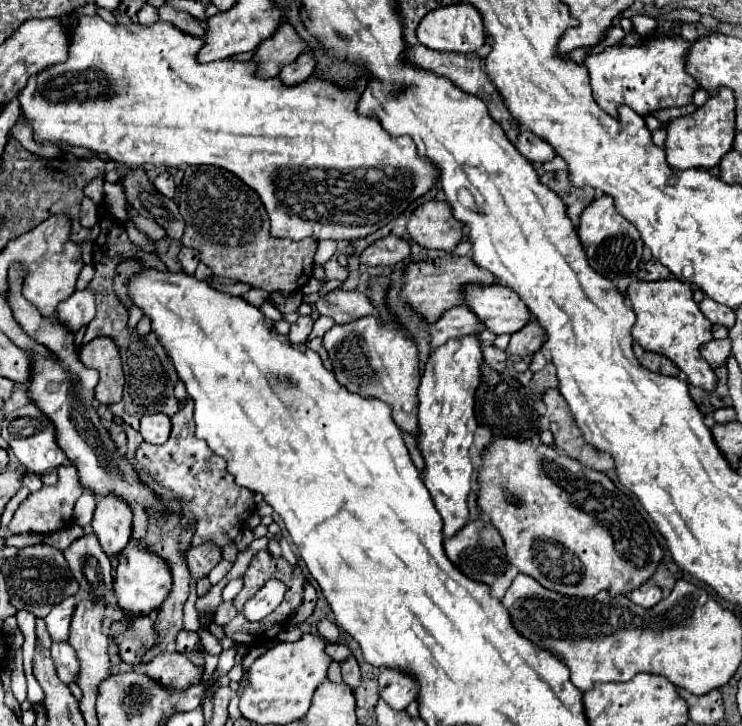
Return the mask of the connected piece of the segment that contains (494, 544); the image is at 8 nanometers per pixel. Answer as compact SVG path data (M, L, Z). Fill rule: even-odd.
M468 521L452 539L444 541L444 549L448 559L470 579L486 583L488 587L494 585L494 581L504 575L506 567L508 567L508 559L506 559L506 549L504 549L504 541L498 533L498 529L490 523L490 521Z

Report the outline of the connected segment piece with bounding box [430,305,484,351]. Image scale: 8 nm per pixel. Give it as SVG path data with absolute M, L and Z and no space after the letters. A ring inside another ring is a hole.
M452 307L442 317L430 325L431 351L444 345L448 339L458 339L464 335L476 335L484 329L484 325L476 319L474 313L470 313L468 307Z

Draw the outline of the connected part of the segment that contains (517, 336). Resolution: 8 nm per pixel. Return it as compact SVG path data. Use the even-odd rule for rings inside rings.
M534 317L516 333L512 333L508 343L508 353L524 357L528 353L536 353L542 347L542 329L538 329L538 323Z

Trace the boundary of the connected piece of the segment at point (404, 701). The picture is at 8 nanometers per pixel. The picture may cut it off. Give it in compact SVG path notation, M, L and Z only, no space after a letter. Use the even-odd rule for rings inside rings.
M382 669L378 683L380 697L394 709L406 709L418 697L418 679L400 669Z

